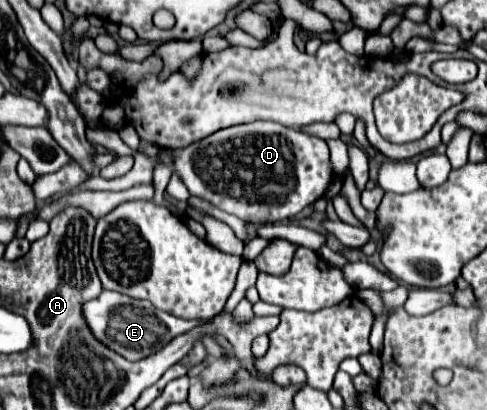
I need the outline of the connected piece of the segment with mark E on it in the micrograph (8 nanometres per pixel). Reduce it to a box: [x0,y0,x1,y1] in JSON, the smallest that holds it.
[83,290,209,361]

